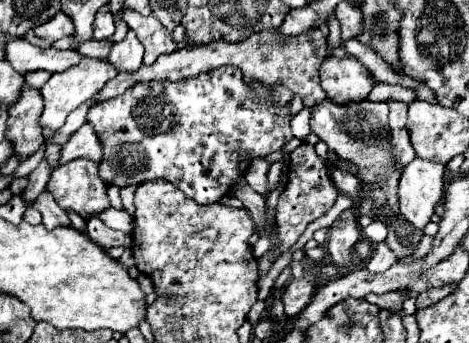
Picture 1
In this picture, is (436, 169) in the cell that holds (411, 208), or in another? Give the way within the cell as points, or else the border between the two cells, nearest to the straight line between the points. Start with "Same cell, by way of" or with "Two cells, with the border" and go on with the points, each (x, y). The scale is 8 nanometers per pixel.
Same cell, by way of (415, 188)

